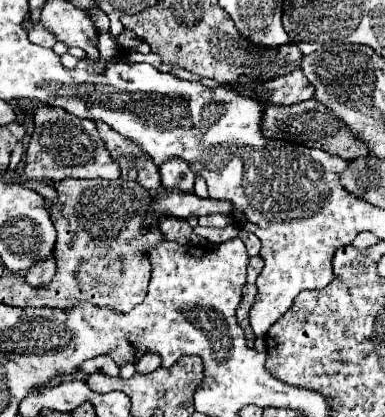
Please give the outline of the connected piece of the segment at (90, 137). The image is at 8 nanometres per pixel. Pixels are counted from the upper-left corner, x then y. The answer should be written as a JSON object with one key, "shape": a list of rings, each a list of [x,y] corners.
{"shape":[[[42,105],[34,111],[34,133],[26,149],[24,175],[32,181],[62,181],[66,177],[118,179],[120,167],[108,155],[104,141],[98,137],[94,121],[74,117],[64,109]]]}

